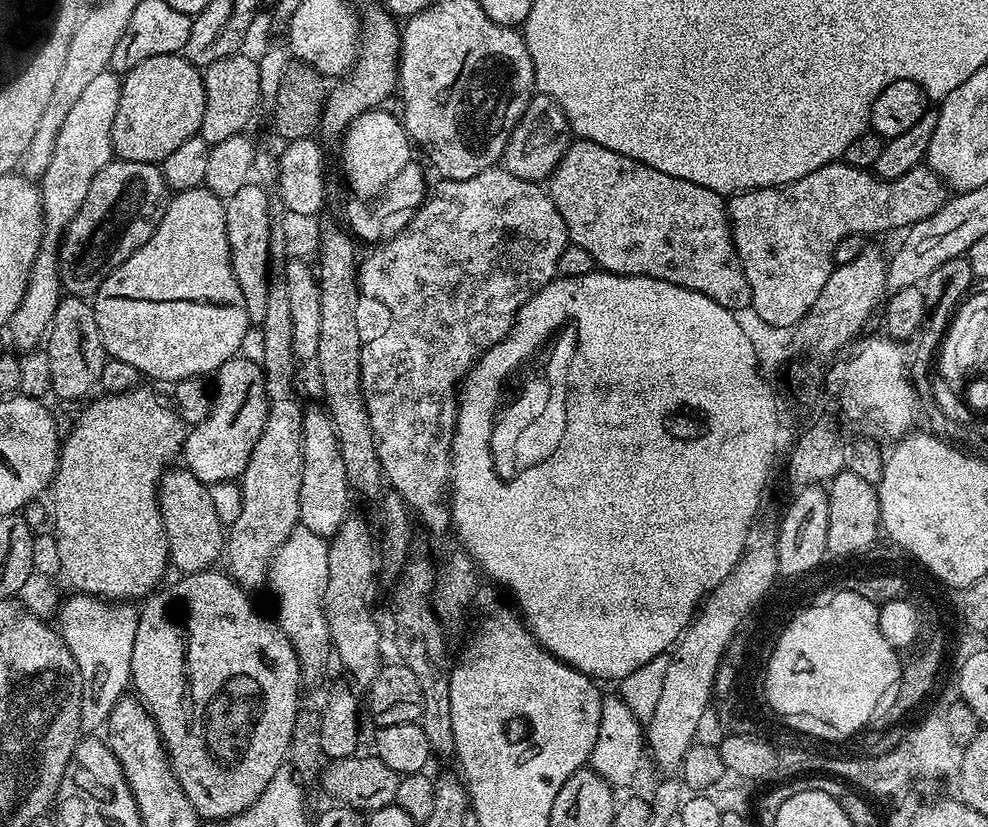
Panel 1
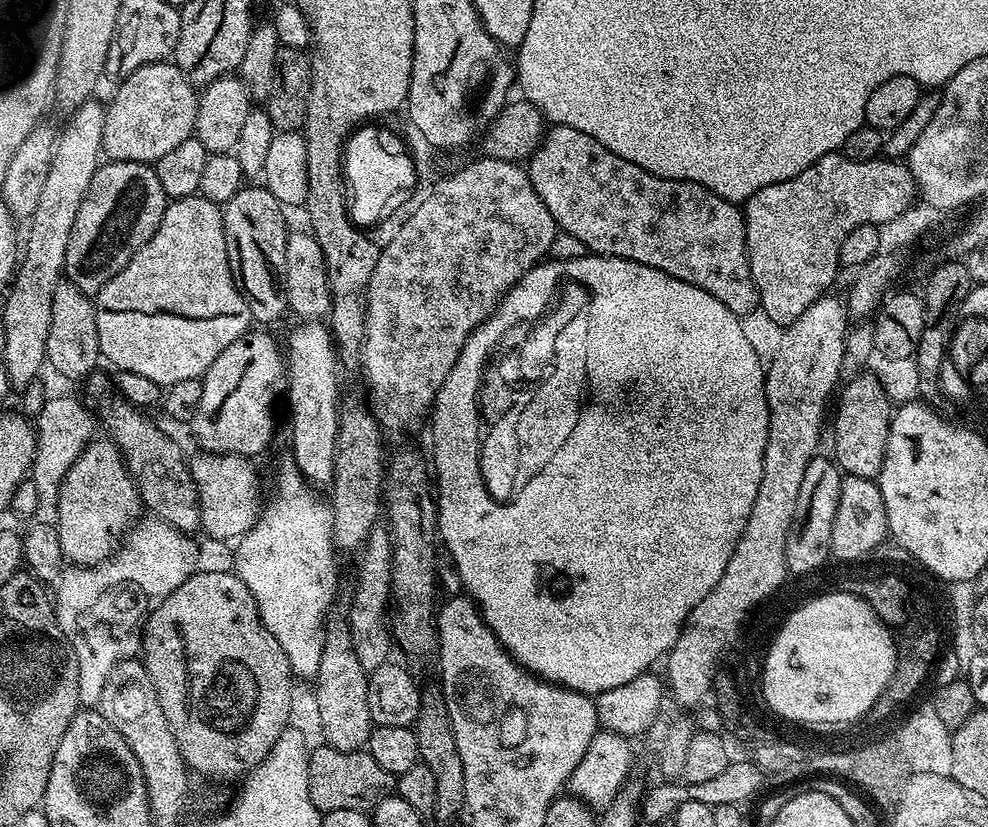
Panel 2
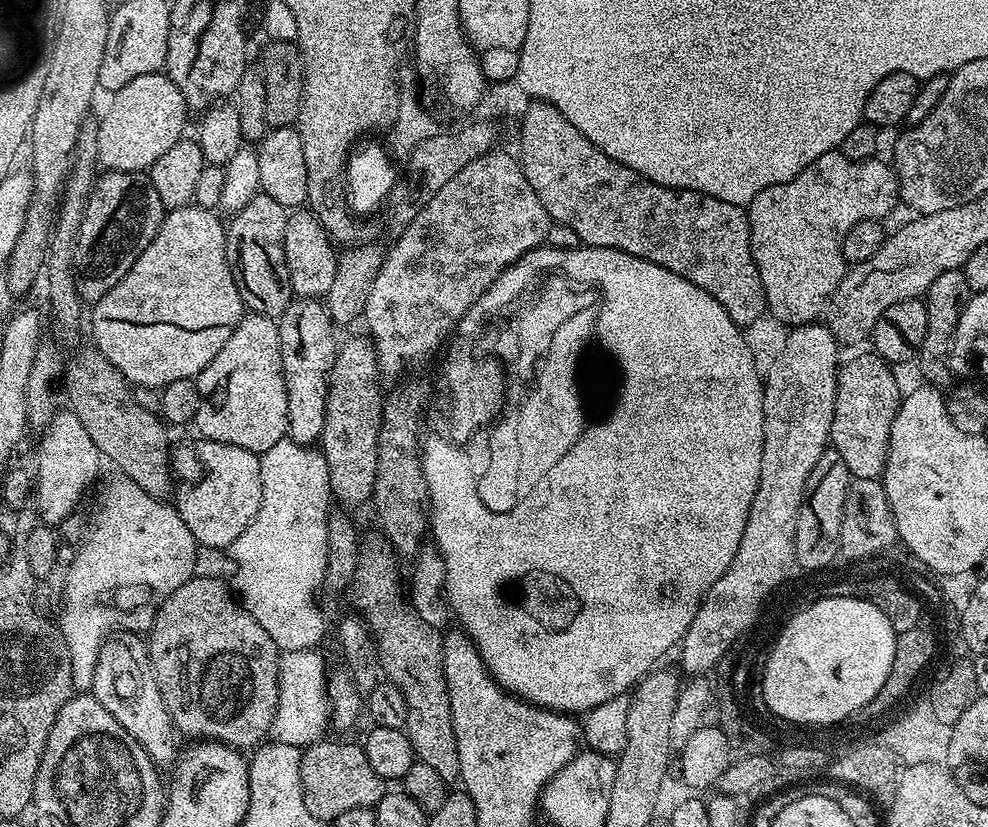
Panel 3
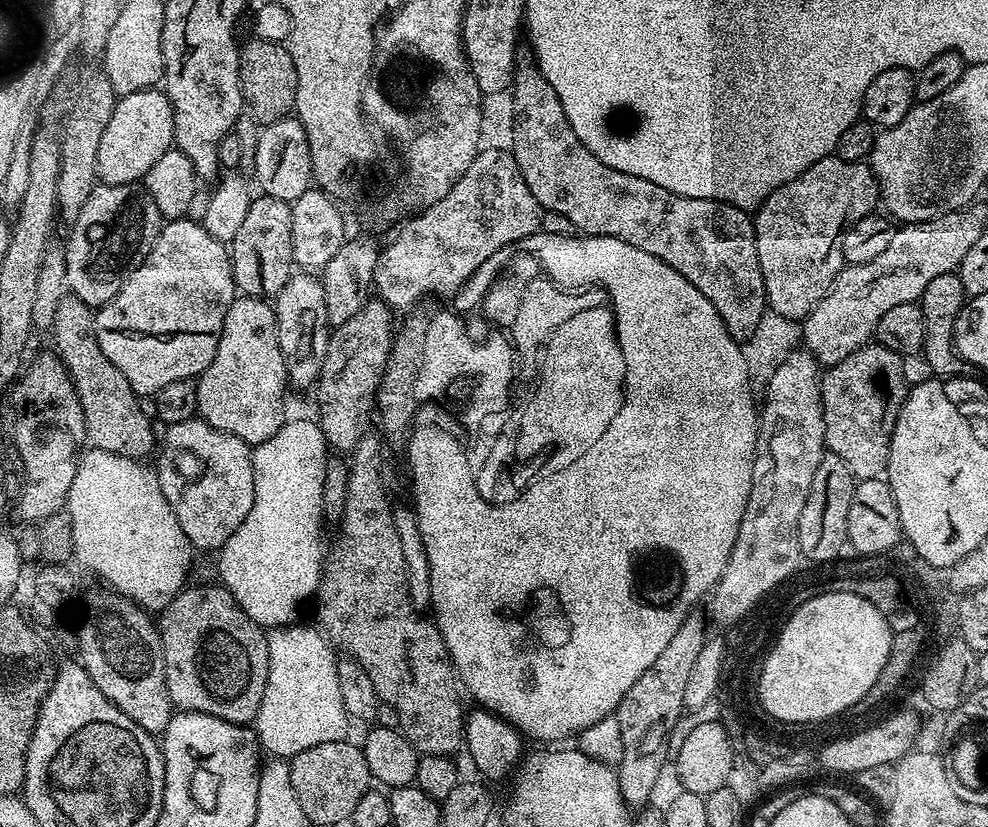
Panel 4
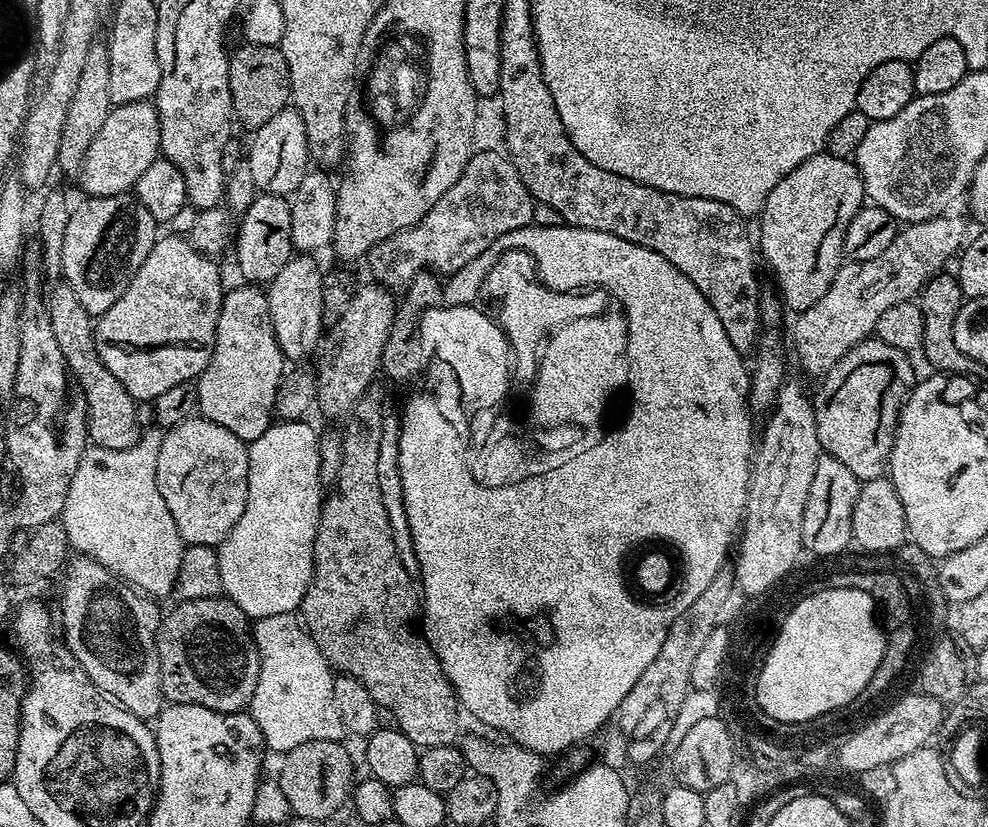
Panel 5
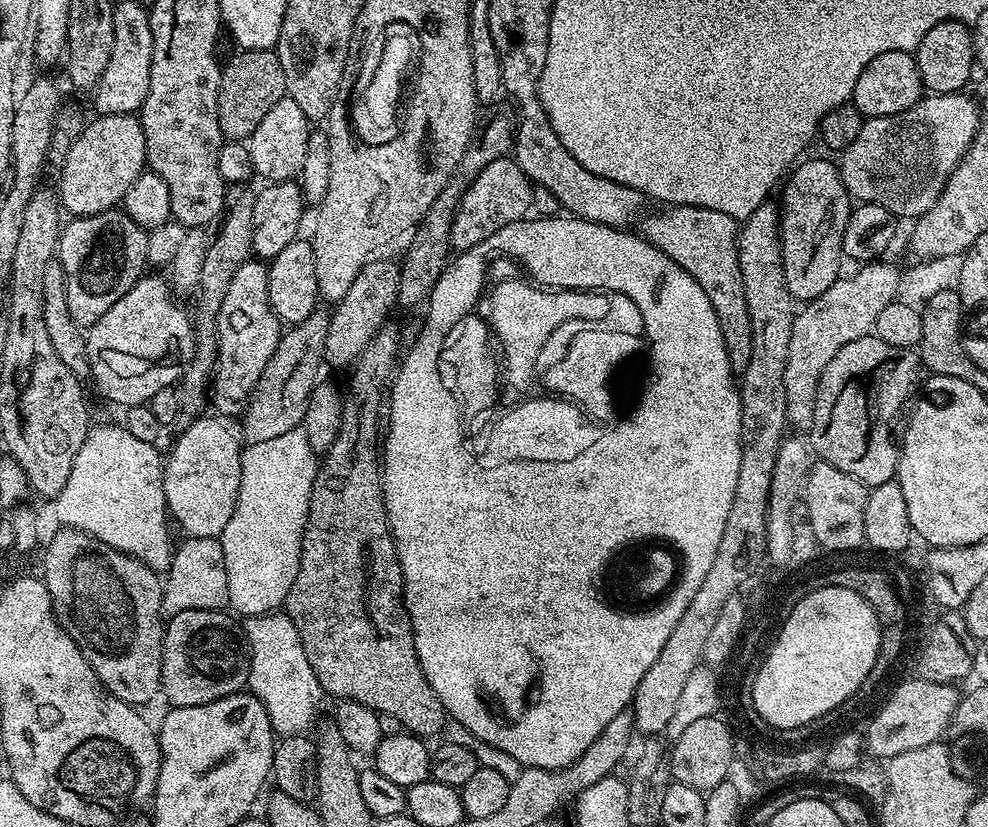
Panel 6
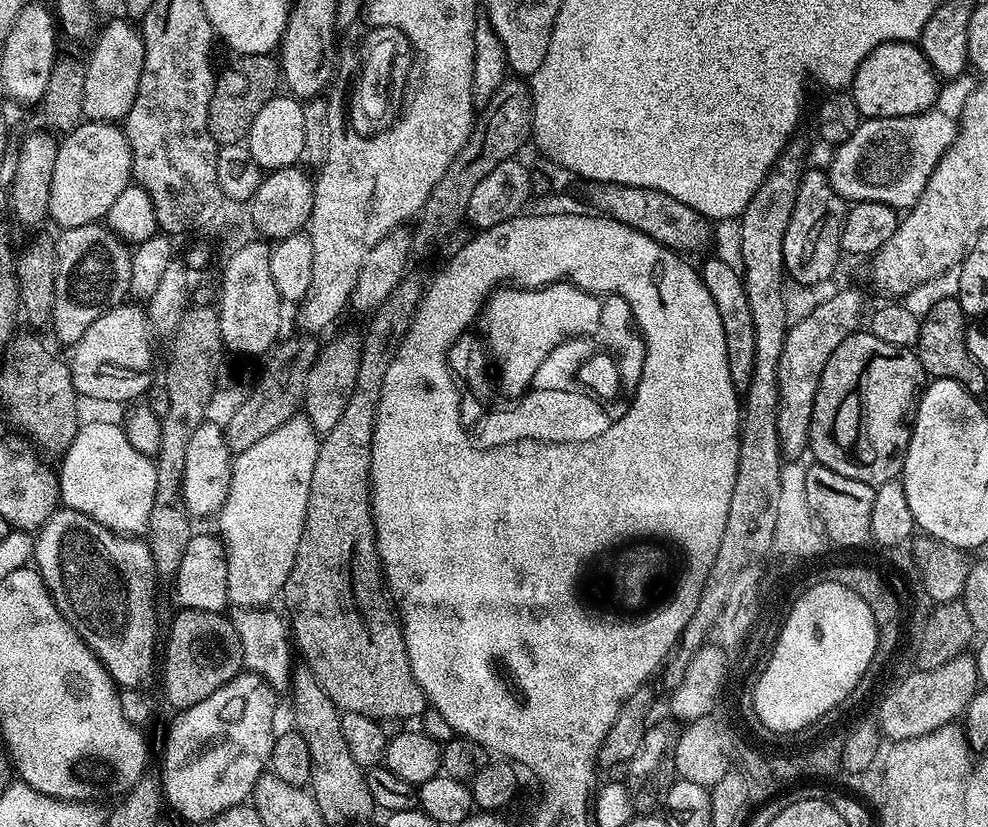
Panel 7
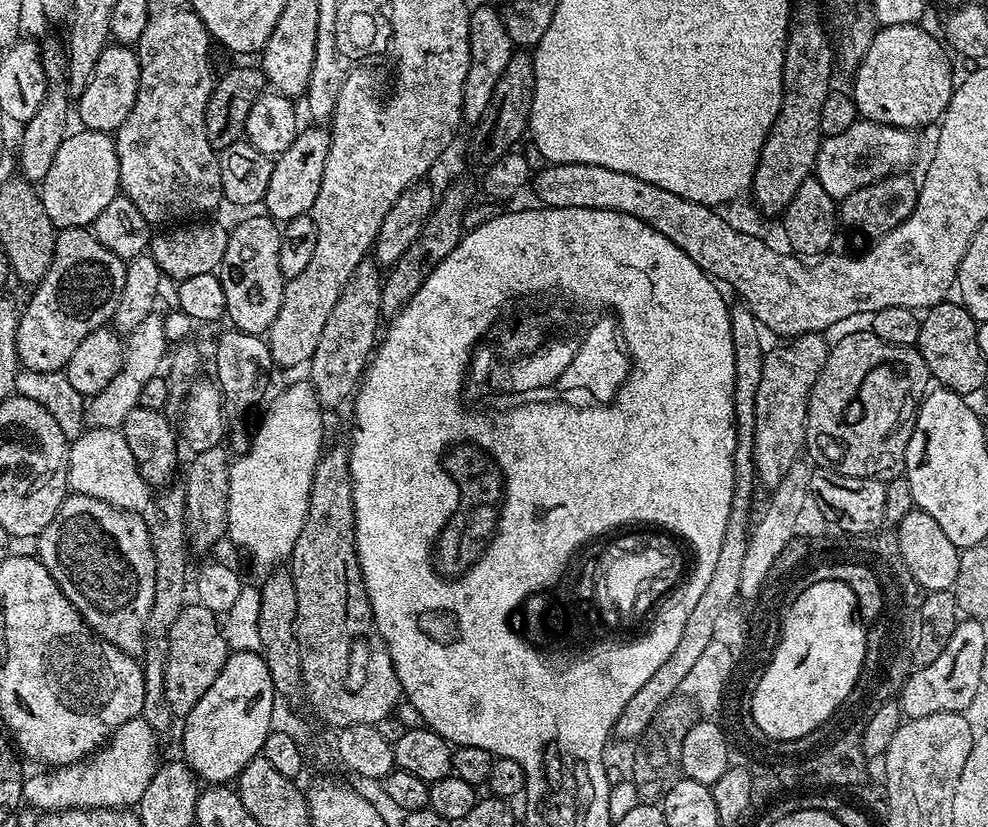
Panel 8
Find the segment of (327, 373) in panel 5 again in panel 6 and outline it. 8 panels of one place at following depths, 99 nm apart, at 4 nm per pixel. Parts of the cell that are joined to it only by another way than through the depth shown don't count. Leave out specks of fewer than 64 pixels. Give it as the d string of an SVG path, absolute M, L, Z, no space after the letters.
M380 258L369 259L367 264L362 266L358 278L350 282L350 290L346 290L344 297L335 301L331 309L331 318L329 326L329 336L326 338L324 364L329 368L351 369L355 365L357 358L366 350L366 346L374 338L374 334L380 332L380 327L389 323L392 308L397 307L396 299L398 298L398 286L400 285L400 265L388 260L376 260Z

